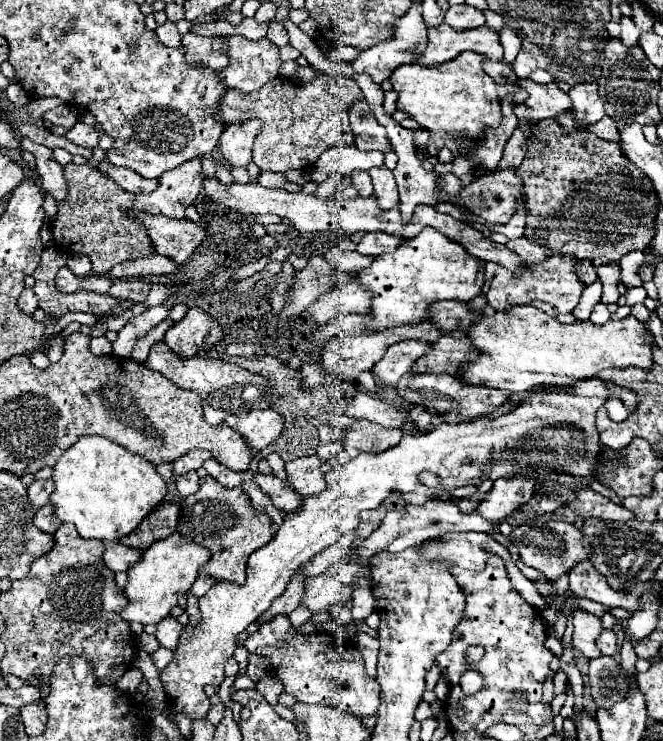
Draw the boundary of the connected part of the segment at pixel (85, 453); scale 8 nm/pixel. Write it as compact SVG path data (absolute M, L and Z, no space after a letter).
M79 437L55 463L51 481L55 489L49 497L53 517L73 523L85 539L119 541L129 535L141 519L165 499L167 487L143 455L129 453L123 445L107 437Z

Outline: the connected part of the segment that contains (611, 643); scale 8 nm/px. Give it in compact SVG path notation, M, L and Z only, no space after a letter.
M603 631L597 639L597 647L603 655L615 655L617 653L617 635L613 631Z

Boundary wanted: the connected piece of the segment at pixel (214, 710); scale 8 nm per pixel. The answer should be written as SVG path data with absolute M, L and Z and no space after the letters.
M213 687L207 695L209 695L209 701L211 701L211 709L209 709L209 713L207 713L207 719L209 719L213 725L219 725L221 719L223 719L223 703L219 701L217 687Z

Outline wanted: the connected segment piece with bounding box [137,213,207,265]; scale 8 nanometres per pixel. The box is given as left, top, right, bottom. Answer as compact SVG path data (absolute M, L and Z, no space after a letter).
M137 213L143 225L149 229L149 237L159 255L171 257L175 263L185 263L185 259L195 251L195 247L205 239L205 229L187 219L167 219Z

